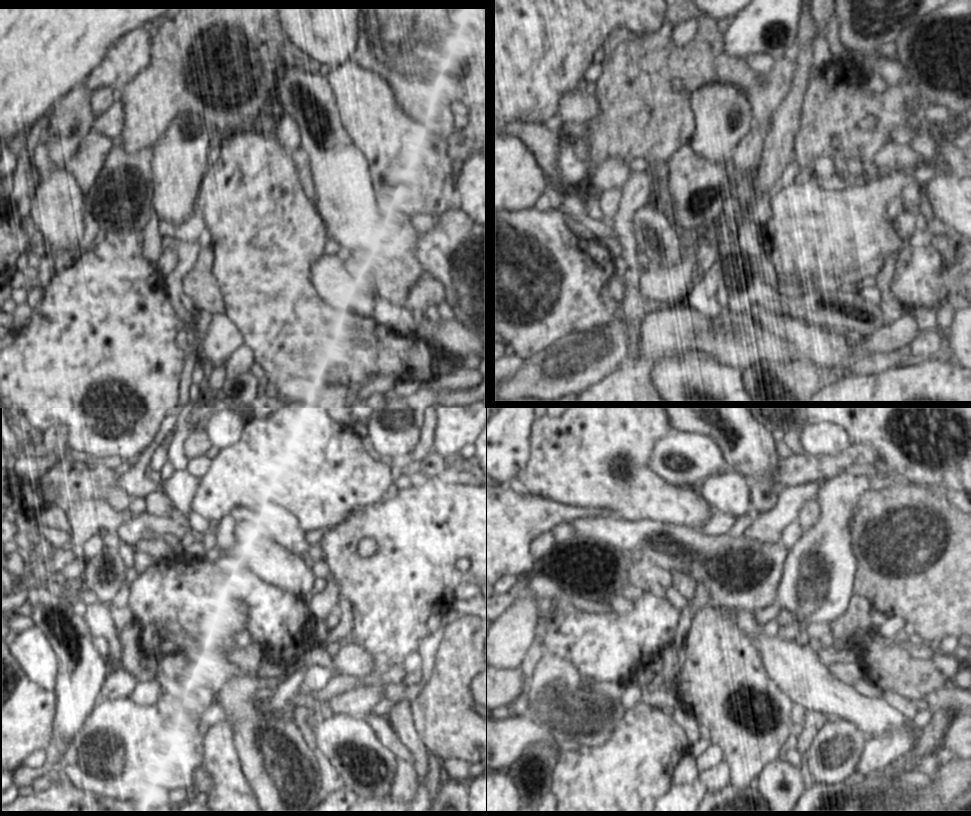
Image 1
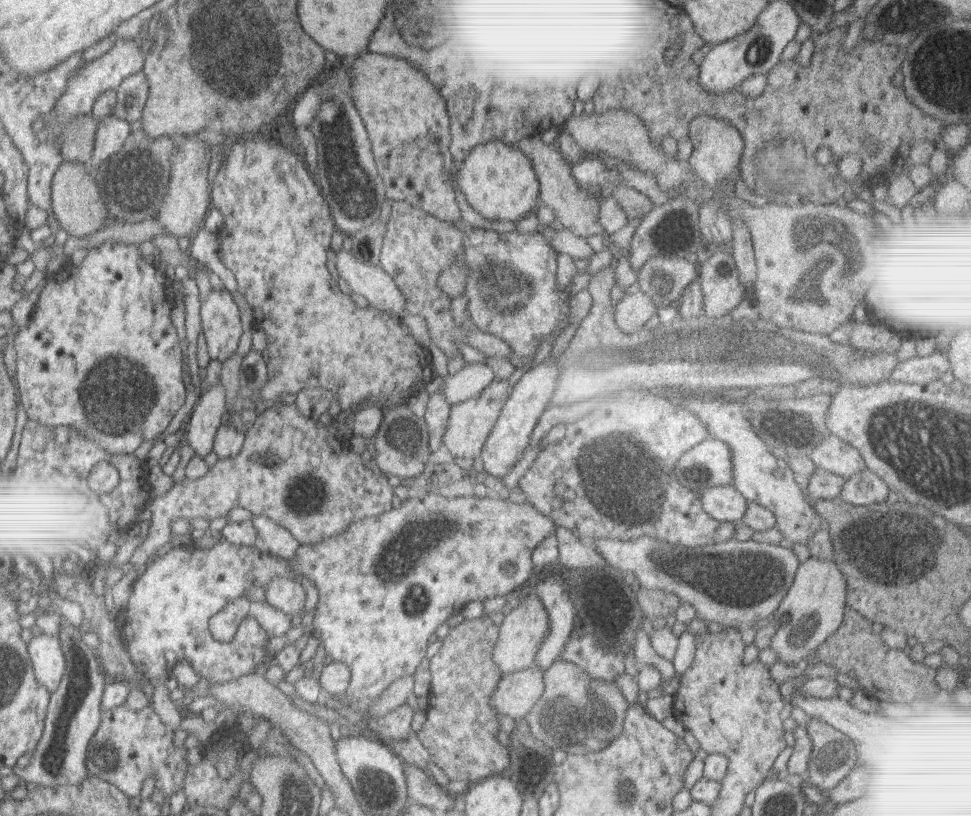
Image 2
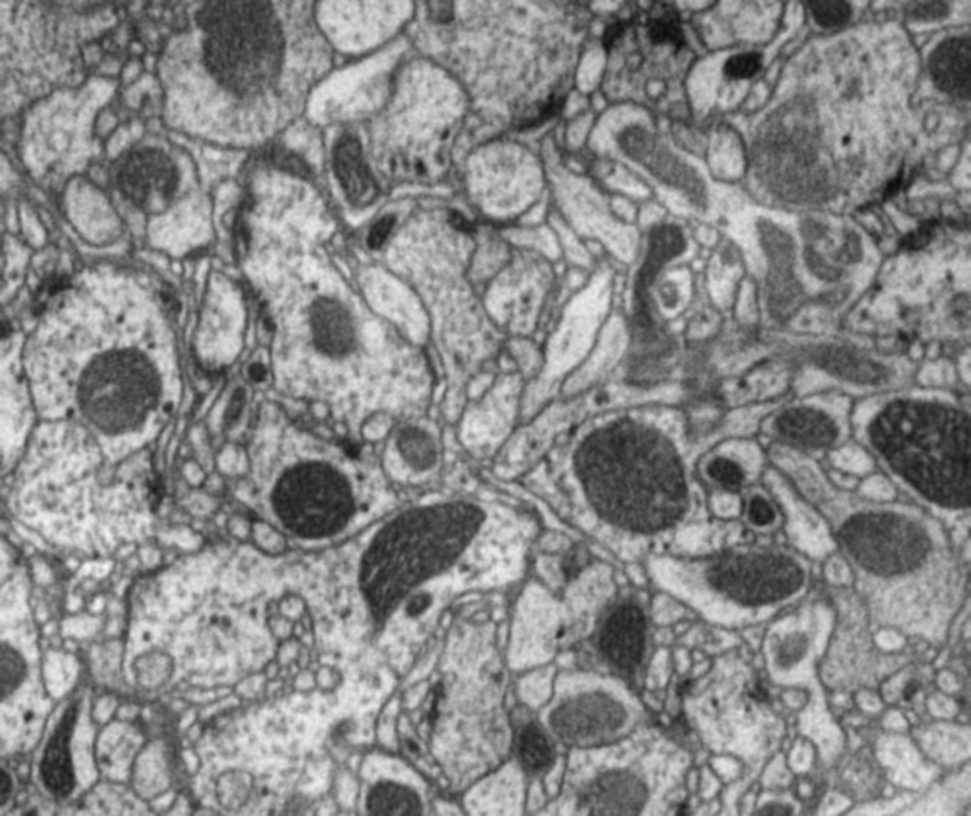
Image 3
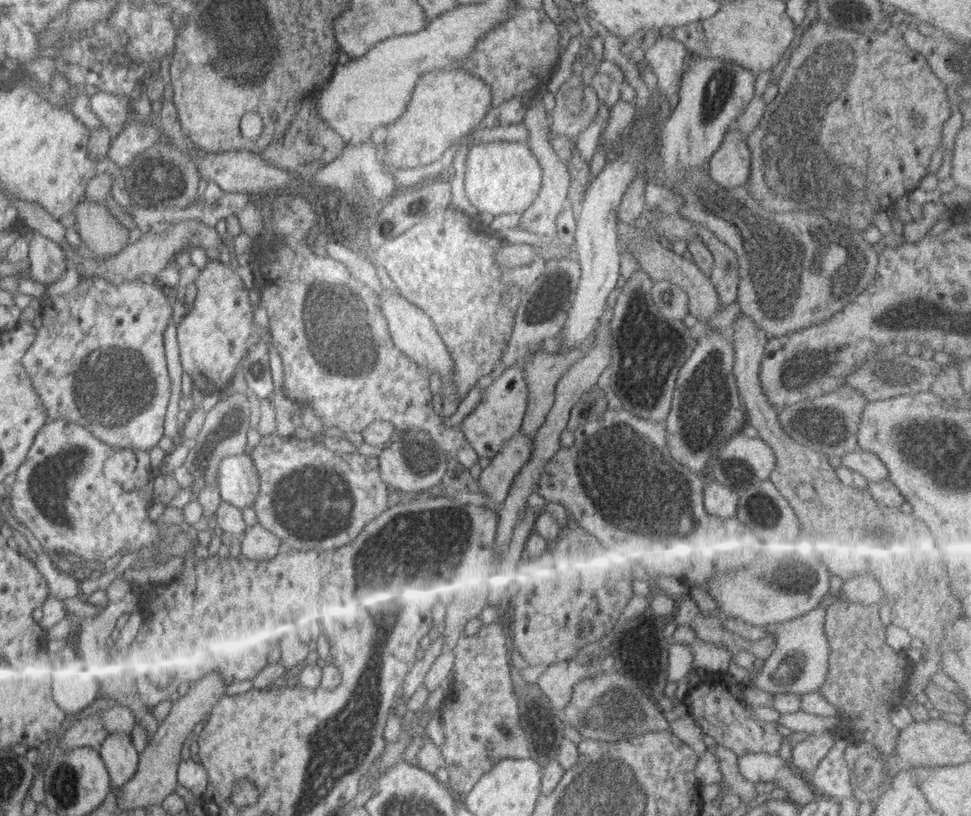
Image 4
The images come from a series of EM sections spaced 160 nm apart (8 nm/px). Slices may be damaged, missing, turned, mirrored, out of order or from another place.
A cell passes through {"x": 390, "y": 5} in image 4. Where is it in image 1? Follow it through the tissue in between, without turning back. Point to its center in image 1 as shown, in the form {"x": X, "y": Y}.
{"x": 320, "y": 13}

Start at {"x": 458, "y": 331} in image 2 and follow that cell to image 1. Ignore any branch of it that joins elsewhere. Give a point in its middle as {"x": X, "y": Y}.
{"x": 399, "y": 268}

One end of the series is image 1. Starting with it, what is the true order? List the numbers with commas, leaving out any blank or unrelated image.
1, 2, 3, 4

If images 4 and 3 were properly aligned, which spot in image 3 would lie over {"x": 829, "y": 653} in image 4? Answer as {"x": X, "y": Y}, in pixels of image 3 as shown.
{"x": 824, "y": 654}

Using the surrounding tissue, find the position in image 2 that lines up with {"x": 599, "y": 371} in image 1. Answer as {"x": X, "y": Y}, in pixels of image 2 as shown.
{"x": 588, "y": 386}

